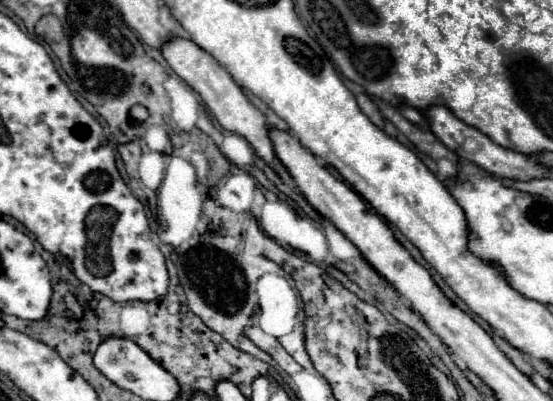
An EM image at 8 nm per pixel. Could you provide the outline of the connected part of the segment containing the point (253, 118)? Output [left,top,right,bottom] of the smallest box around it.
[162,38,284,172]

